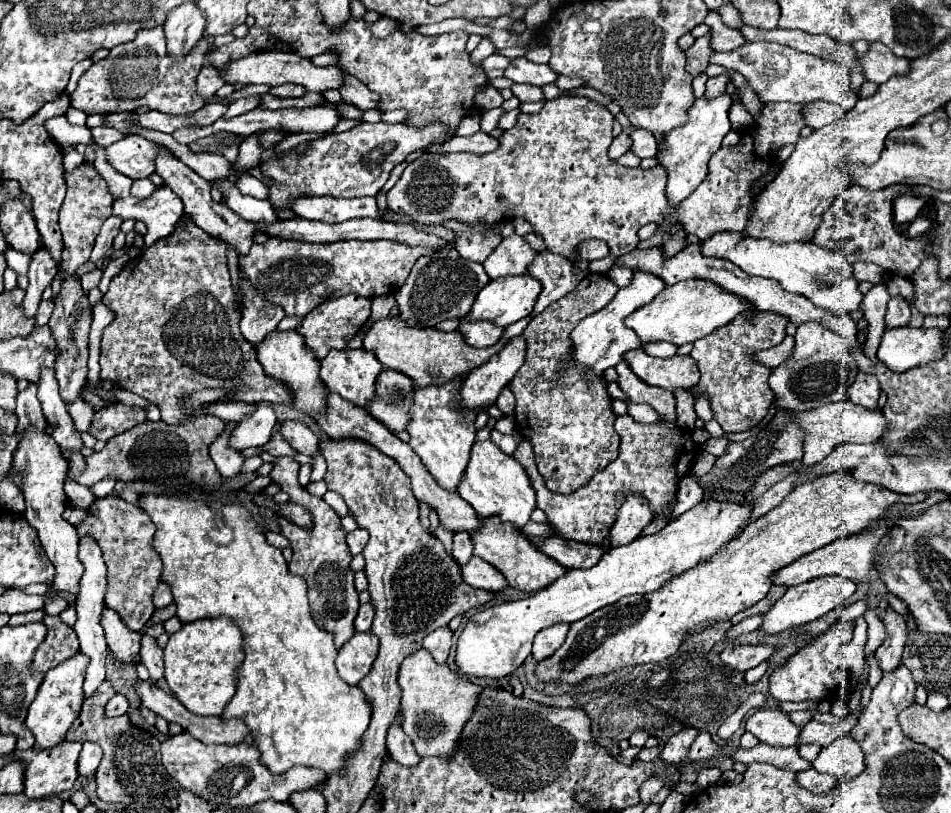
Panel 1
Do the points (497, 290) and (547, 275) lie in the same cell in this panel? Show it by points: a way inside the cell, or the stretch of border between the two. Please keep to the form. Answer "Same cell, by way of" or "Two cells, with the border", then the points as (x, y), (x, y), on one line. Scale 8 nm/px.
Two cells, with the border (526, 273), (541, 283), (541, 293), (537, 296), (537, 301), (535, 302), (535, 305), (533, 306), (533, 311), (530, 313), (530, 315)

